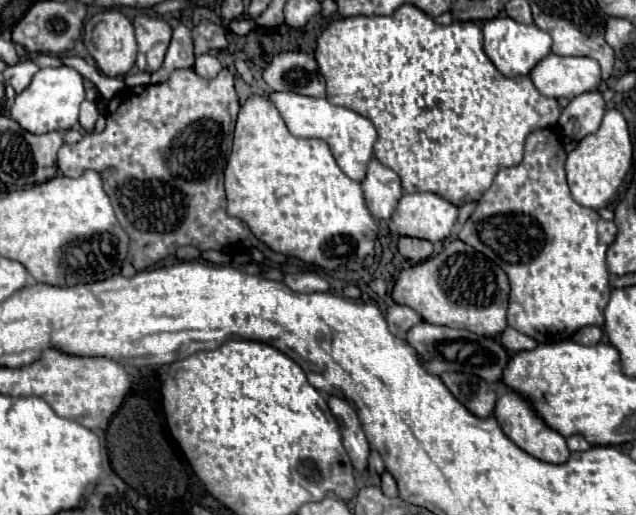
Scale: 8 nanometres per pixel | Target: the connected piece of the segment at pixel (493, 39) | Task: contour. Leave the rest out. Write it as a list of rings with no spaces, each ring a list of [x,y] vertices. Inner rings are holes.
[[[494,17],[484,23],[482,31],[484,31],[484,51],[504,77],[528,75],[534,69],[534,65],[550,53],[552,47],[552,37],[546,31],[538,29],[534,23],[532,25],[516,23],[510,17]]]

